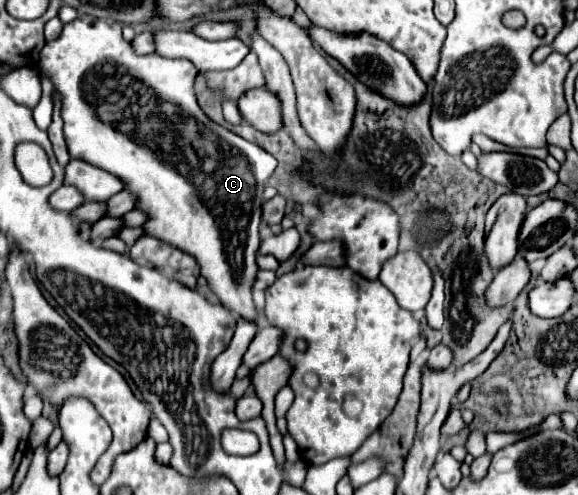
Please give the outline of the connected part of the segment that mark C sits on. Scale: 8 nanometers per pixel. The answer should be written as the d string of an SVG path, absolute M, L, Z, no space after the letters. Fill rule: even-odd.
M79 16L77 20L73 20L71 24L65 24L61 36L57 40L51 40L43 46L41 54L39 54L39 62L37 62L39 70L45 70L49 74L49 78L53 80L59 96L61 96L61 118L65 122L63 130L65 130L65 142L69 148L69 154L73 158L85 160L89 164L97 164L103 170L109 170L113 174L117 174L117 178L121 178L125 184L129 184L127 188L139 198L139 206L141 210L145 210L149 214L149 220L145 222L145 232L149 236L161 238L163 242L169 242L173 246L177 246L179 250L191 254L199 266L201 266L201 276L207 278L211 292L215 294L215 298L229 308L231 312L251 320L251 322L259 322L259 316L255 312L255 304L251 298L251 286L257 274L257 264L255 264L255 256L257 256L257 248L259 248L259 224L261 224L261 196L263 196L263 188L265 188L265 180L271 178L271 174L277 168L277 160L265 152L263 148L259 148L253 142L247 142L245 138L233 134L231 130L215 124L211 118L207 118L207 114L199 108L197 104L197 96L195 96L195 76L197 70L191 62L187 60L171 60L171 58L163 58L159 54L149 54L149 56L139 56L133 52L131 44L123 40L121 36L121 24L117 22L105 22L93 16Z

